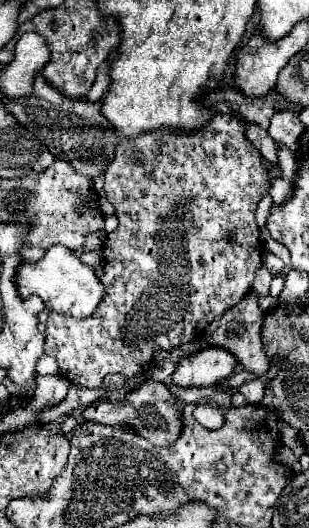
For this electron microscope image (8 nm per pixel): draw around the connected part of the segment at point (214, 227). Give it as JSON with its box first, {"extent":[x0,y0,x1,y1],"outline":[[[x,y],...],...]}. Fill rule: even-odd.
{"extent":[44,116,270,388],"outline":[[[216,116],[206,126],[196,128],[196,130],[162,126],[160,130],[140,134],[134,140],[122,140],[120,146],[118,146],[118,150],[116,150],[114,162],[104,172],[104,190],[106,190],[108,200],[116,208],[116,216],[118,216],[120,224],[118,224],[118,228],[110,236],[106,236],[104,246],[102,246],[104,274],[102,274],[100,282],[103,284],[106,293],[104,300],[102,300],[102,306],[98,306],[98,310],[94,310],[94,314],[90,318],[84,318],[84,320],[56,316],[54,312],[50,312],[48,322],[46,322],[44,352],[48,356],[56,358],[58,368],[60,368],[60,374],[70,384],[84,386],[84,388],[100,388],[106,374],[124,374],[126,378],[134,378],[134,376],[138,376],[152,362],[154,352],[160,352],[160,350],[170,352],[172,348],[176,348],[180,344],[192,342],[194,336],[196,336],[196,332],[198,332],[198,328],[202,330],[214,318],[222,316],[228,308],[232,308],[234,304],[238,304],[250,292],[252,282],[254,282],[254,274],[262,266],[260,230],[258,230],[258,226],[254,222],[254,212],[256,212],[256,206],[258,206],[258,202],[262,200],[262,196],[264,196],[264,192],[268,188],[270,188],[270,182],[268,182],[268,172],[266,172],[266,168],[262,164],[262,156],[254,148],[254,144],[248,140],[244,124],[238,122],[234,116]],[[242,246],[246,246],[248,252],[240,252]]]}

